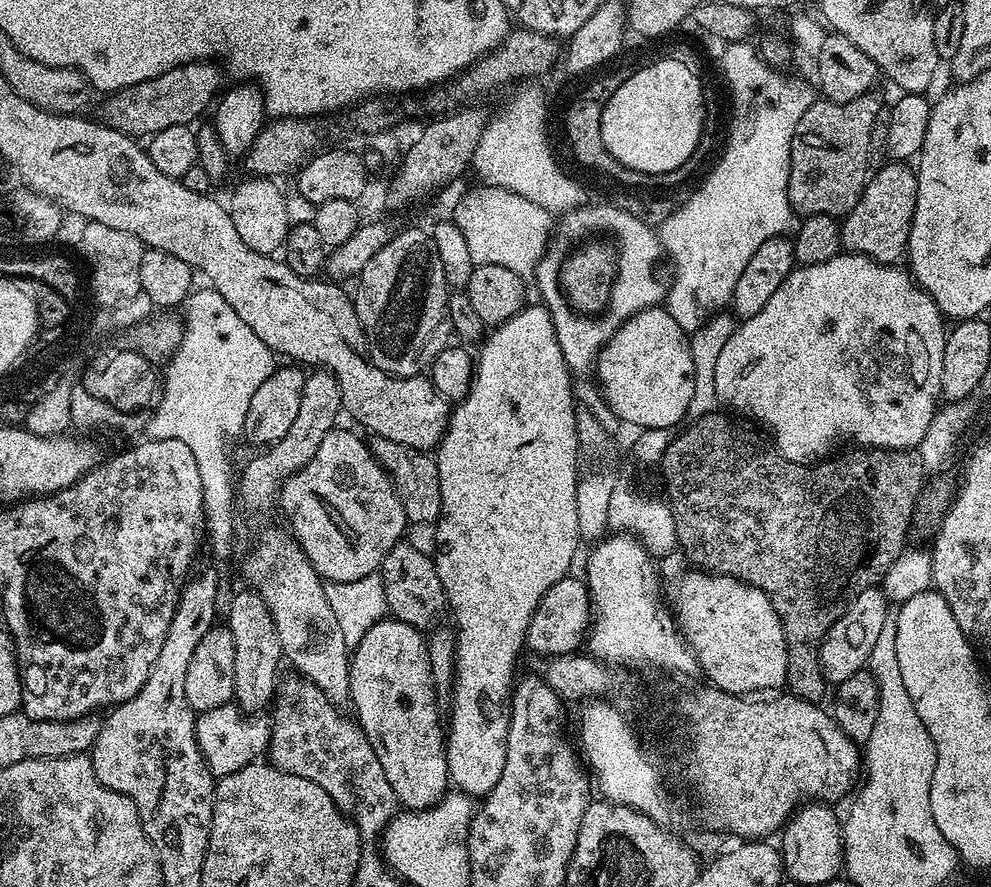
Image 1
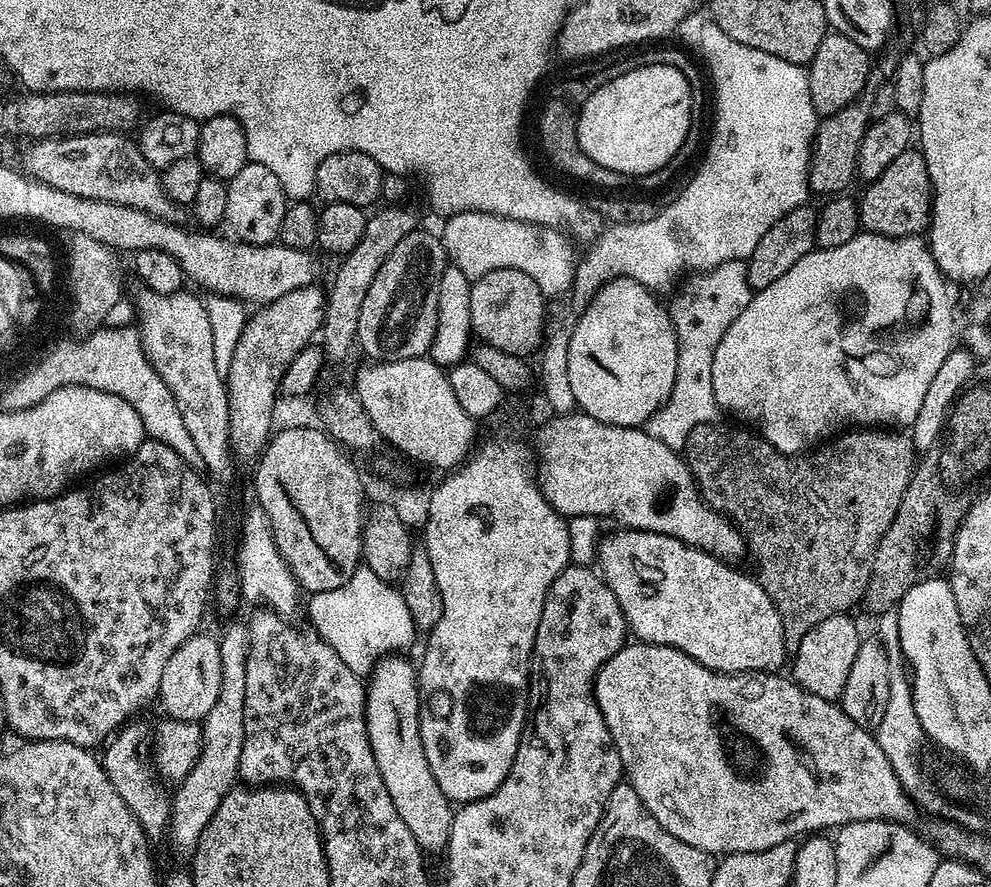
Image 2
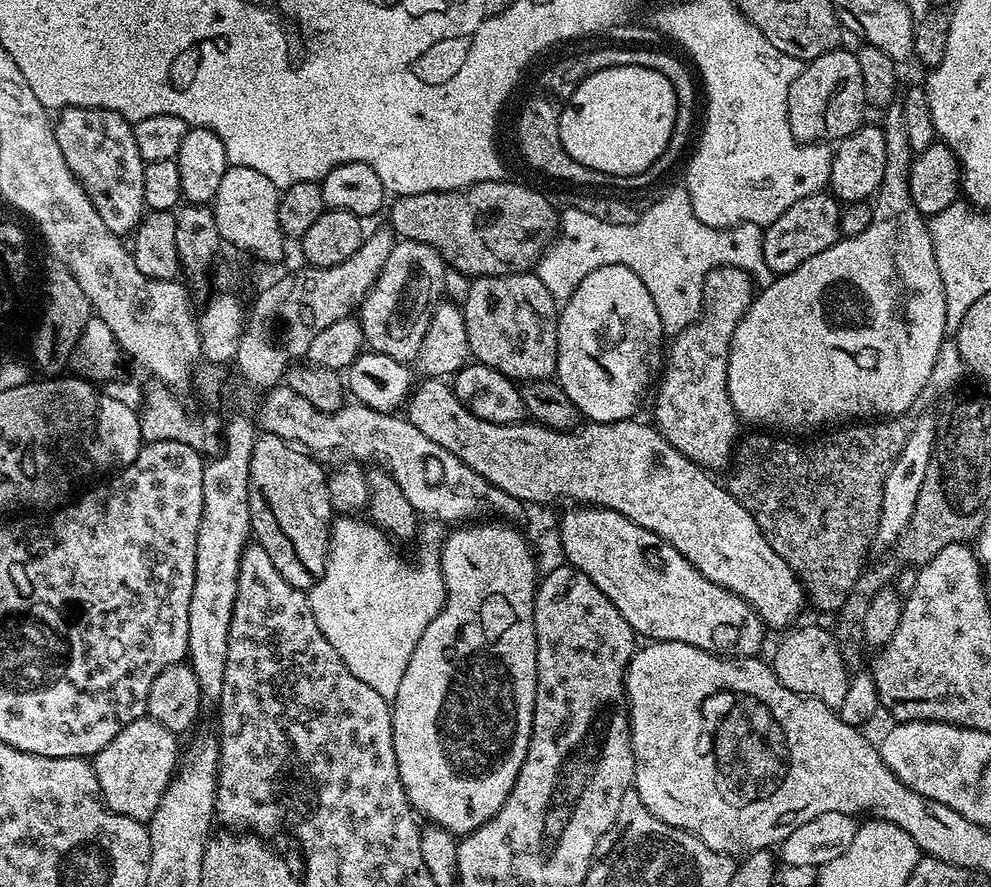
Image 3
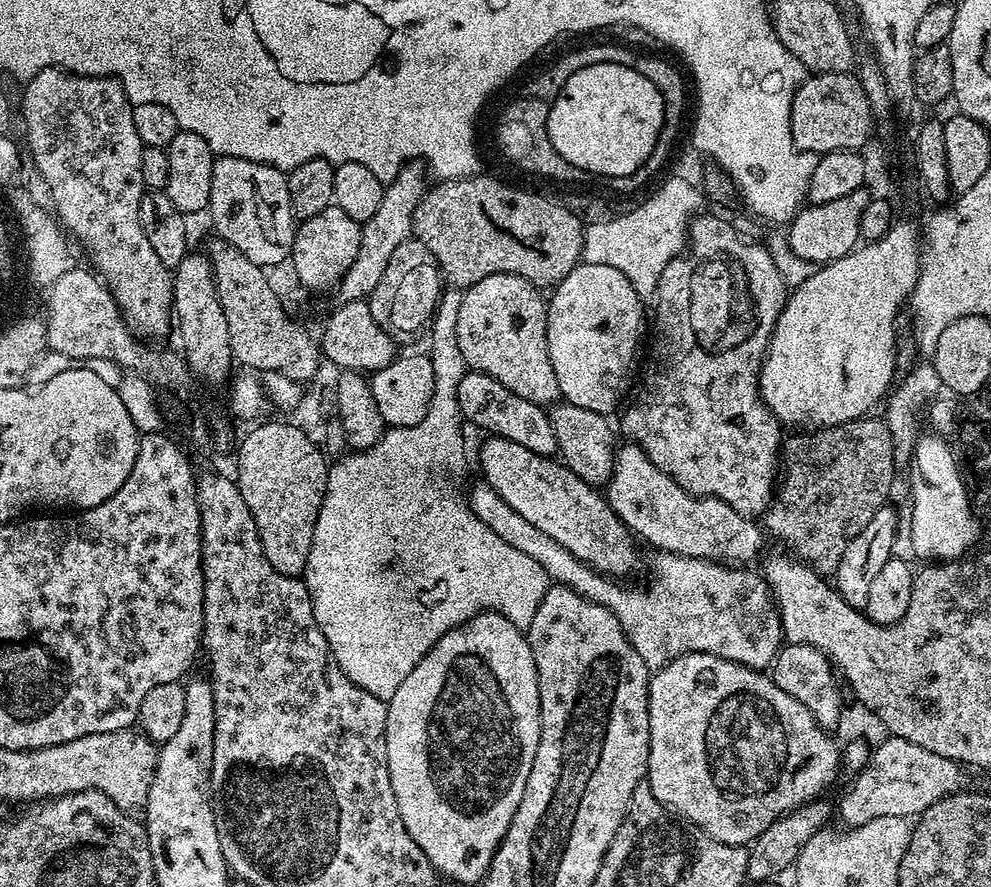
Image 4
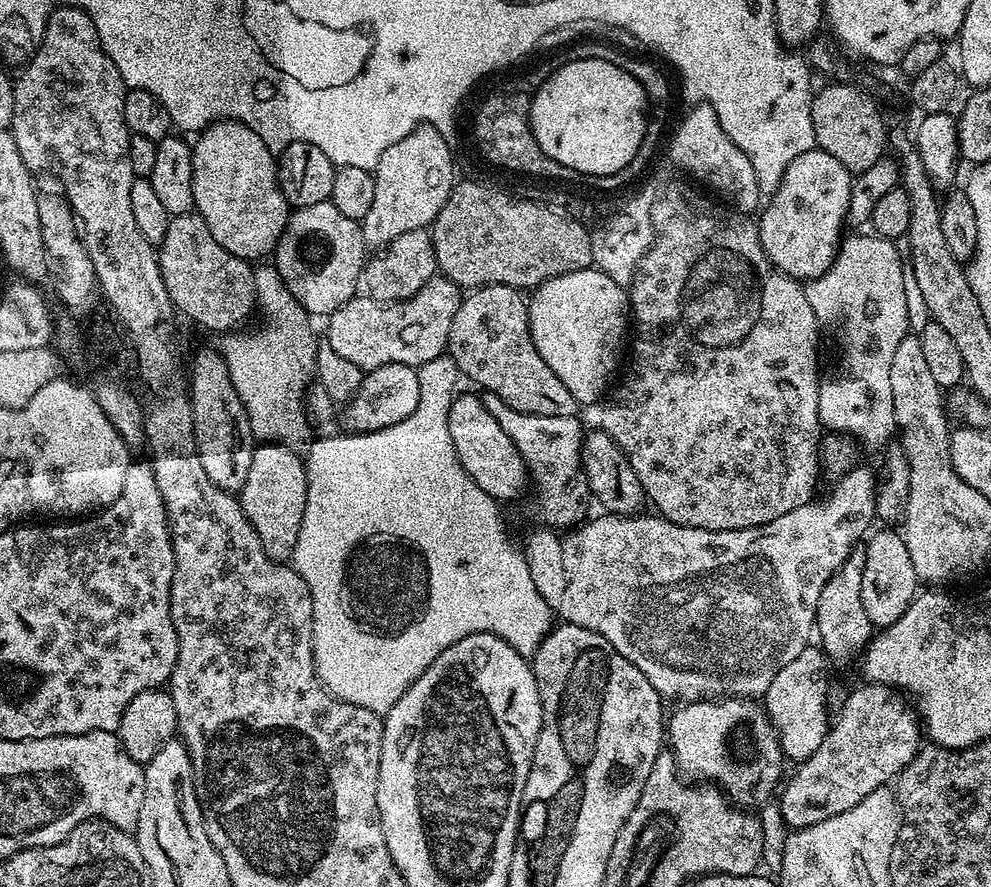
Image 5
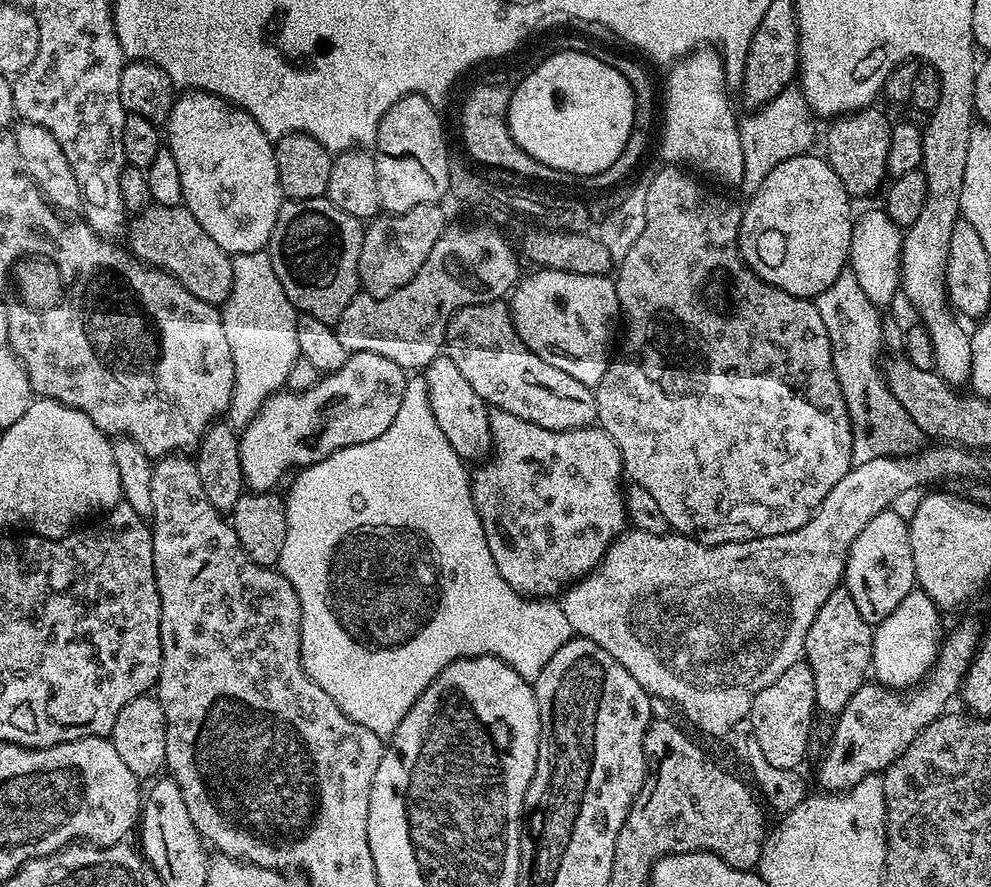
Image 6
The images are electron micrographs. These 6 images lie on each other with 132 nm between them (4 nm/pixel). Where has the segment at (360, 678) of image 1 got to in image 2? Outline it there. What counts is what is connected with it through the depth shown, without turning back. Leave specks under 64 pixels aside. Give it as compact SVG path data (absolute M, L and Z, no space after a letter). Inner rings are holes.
M400 654L384 657L367 677L366 730L374 750L374 762L378 762L378 774L386 782L394 810L398 810L410 834L414 834L414 842L425 853L443 853L448 847L454 804L442 794L442 786L438 786L434 770L430 770L430 762L426 760L426 750L422 750L418 668L404 658Z

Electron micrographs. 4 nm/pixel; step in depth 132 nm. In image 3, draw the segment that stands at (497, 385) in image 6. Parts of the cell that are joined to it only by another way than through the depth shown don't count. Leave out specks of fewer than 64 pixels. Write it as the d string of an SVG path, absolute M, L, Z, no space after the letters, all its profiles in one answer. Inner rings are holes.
M535 271L506 273L502 276L477 276L469 283L468 293L462 302L466 318L466 338L471 359L485 364L498 374L506 374L517 382L551 380L558 366L558 302L542 286Z

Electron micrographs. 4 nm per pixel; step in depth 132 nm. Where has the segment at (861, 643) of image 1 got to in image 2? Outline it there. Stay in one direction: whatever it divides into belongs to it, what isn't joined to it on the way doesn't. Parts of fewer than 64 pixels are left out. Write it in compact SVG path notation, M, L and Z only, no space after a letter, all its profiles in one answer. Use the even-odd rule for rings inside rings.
M841 614L826 618L826 622L818 622L818 626L814 626L814 630L810 630L810 634L806 634L806 638L802 638L798 650L790 660L790 668L792 664L791 679L810 694L814 694L823 700L839 701L841 694L848 685L850 666L854 666L854 662L858 658L858 646L862 642L862 635L860 636L855 622L850 617L851 615Z

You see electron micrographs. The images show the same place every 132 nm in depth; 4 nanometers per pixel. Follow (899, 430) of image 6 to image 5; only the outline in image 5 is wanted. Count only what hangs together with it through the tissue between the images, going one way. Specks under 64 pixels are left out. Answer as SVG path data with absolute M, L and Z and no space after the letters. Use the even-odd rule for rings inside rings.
M875 234L845 235L830 270L804 284L804 293L817 317L837 316L844 320L844 376L852 383L851 388L840 380L821 391L821 425L833 432L848 433L865 449L883 449L897 431L889 371L894 350L910 332L910 326L906 264L900 261L895 246L891 239Z

